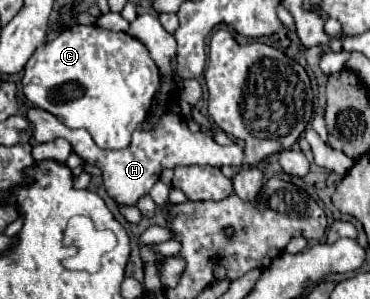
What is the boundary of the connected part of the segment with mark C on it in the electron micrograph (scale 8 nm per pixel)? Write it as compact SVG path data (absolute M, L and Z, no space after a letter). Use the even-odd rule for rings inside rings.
M71 23L57 39L37 47L23 73L23 93L35 107L53 113L71 129L87 129L103 149L129 145L161 81L155 61L139 39L81 23Z

